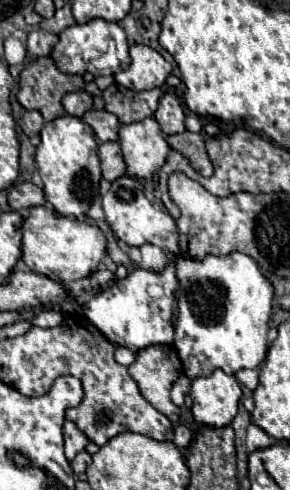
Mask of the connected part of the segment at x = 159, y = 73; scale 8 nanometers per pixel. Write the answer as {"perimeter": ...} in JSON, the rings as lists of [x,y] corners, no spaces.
{"perimeter":[[[131,45],[129,55],[129,67],[115,75],[115,81],[127,89],[155,89],[161,87],[165,79],[171,75],[171,63],[167,63],[155,49],[147,45]]]}

